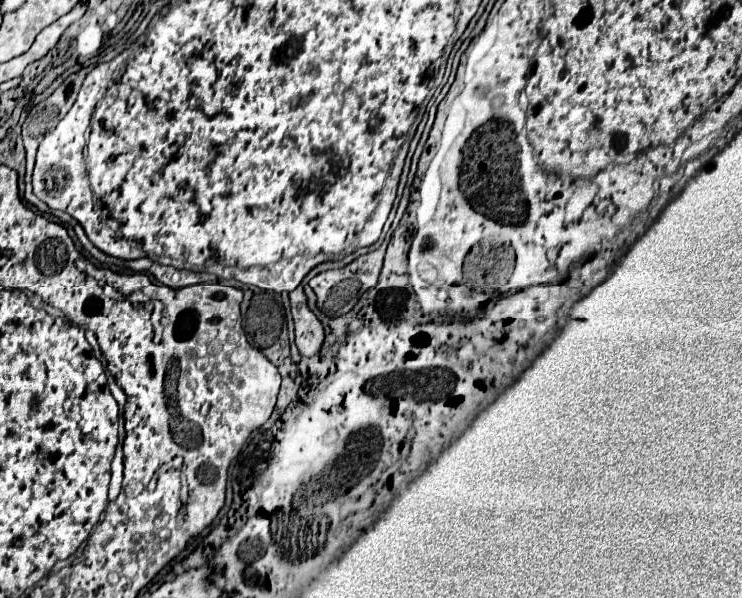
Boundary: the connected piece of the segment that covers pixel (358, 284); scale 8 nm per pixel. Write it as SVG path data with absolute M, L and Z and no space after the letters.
M385 244L381 248L377 248L375 252L369 252L369 254L363 254L359 256L357 260L353 260L351 264L347 264L345 268L339 268L339 270L327 270L327 272L321 272L317 274L315 278L309 280L309 286L313 288L313 292L317 294L317 306L319 310L329 316L329 318L335 318L335 316L343 316L347 314L349 310L353 310L353 302L357 302L361 298L361 294L365 294L369 288L373 288L379 280L379 272L383 268L383 258L385 258Z

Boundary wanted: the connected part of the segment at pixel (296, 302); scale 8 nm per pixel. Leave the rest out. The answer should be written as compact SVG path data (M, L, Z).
M303 284L295 288L291 294L291 312L295 320L295 344L301 356L315 356L325 340L323 324L307 306L307 296L303 292Z

